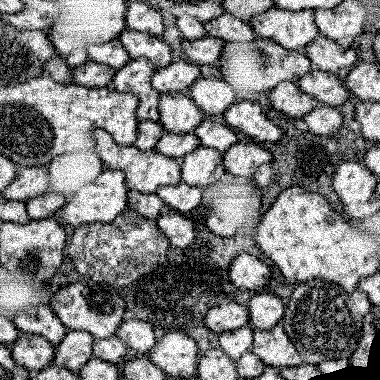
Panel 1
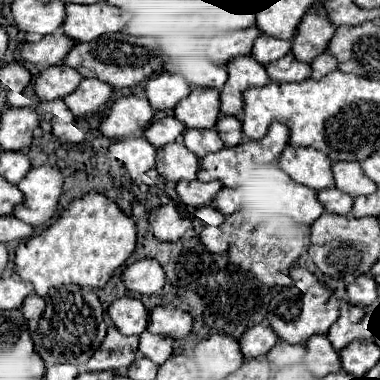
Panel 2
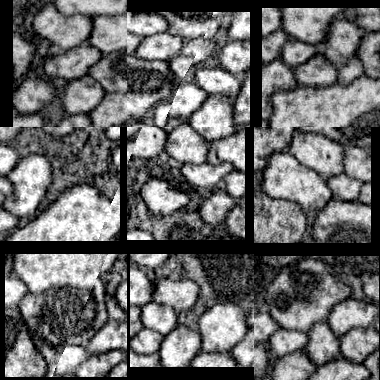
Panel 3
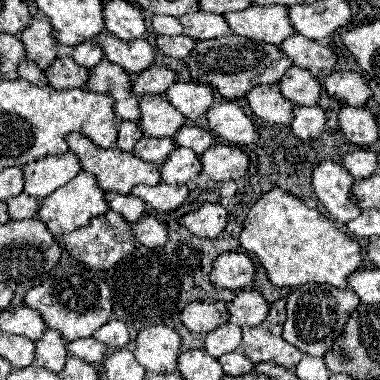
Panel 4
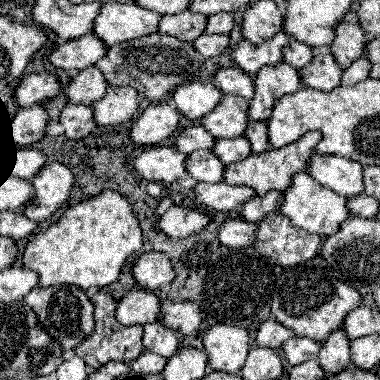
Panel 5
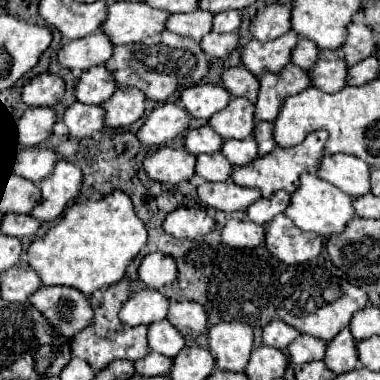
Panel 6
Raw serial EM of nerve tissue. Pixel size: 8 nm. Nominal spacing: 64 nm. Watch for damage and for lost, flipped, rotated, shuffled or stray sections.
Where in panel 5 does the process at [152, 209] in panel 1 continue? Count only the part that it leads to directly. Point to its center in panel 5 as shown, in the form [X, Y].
[254, 211]

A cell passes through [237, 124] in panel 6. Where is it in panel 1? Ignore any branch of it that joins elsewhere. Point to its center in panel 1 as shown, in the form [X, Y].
[178, 115]

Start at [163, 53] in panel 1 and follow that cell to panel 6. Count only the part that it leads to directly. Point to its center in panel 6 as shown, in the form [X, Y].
[258, 56]

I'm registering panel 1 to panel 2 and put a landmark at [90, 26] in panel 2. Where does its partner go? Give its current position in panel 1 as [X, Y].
[281, 31]

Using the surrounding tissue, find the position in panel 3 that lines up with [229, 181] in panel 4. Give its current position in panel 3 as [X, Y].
[145, 159]

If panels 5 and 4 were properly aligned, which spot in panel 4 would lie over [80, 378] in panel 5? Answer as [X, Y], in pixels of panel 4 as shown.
[299, 378]

